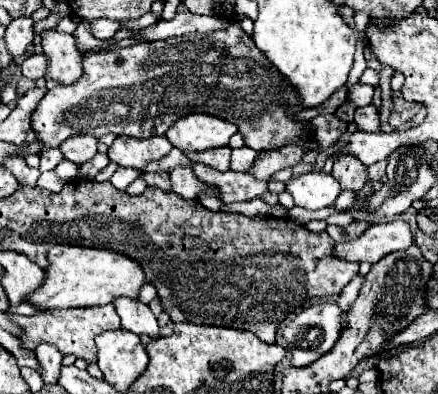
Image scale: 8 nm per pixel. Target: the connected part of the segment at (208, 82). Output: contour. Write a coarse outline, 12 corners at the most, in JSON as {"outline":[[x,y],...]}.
{"outline":[[236,18],[84,54],[32,114],[74,134],[164,136],[202,112],[262,152],[308,144],[302,98]]}

